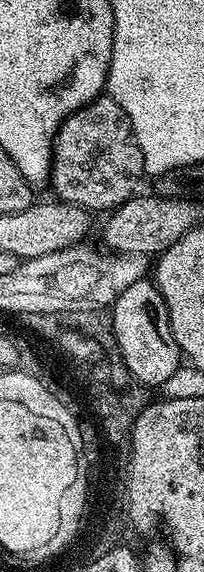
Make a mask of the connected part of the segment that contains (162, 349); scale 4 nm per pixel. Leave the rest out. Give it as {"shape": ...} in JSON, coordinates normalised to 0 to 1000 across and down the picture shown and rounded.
{"shape":[[[725,484],[657,491],[657,498],[613,505],[598,519],[549,531],[539,556],[574,610],[652,663],[725,680],[799,678],[804,668],[853,654],[853,645],[892,640],[892,622],[833,575],[824,542],[760,493]]]}

